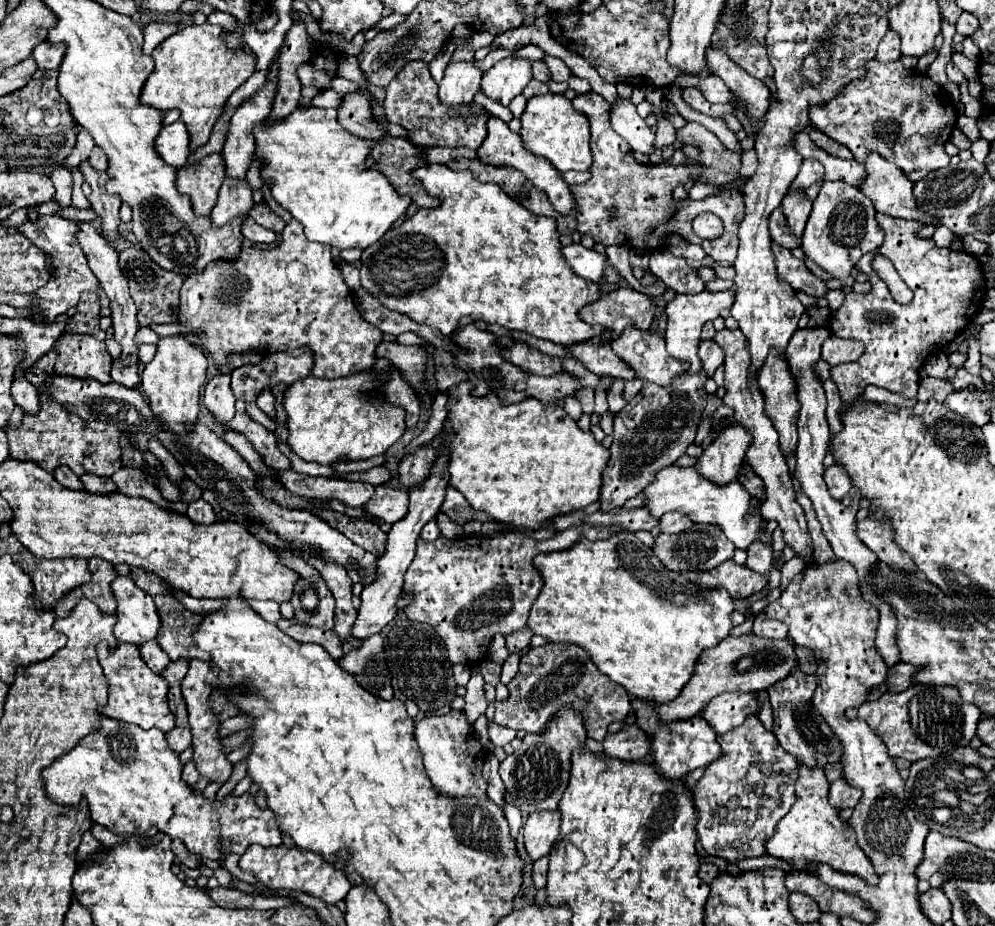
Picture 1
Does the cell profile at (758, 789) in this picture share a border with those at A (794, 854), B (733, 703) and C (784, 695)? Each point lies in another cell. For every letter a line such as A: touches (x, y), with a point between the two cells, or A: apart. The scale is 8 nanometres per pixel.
A: touches (788, 811)
B: touches (738, 725)
C: touches (783, 748)

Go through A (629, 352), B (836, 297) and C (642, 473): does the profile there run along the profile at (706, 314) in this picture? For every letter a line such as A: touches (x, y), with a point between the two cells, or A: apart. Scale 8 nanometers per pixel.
A: touches (672, 355)
B: apart
C: touches (700, 362)

